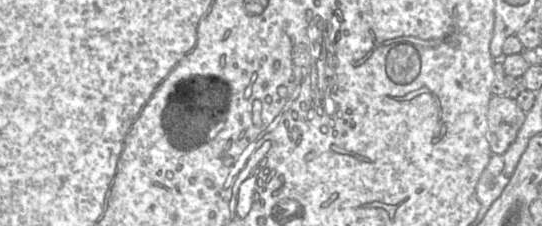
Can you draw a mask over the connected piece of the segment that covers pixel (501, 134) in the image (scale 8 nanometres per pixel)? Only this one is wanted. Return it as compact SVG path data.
M492 96L488 104L488 143L493 154L503 154L514 142L525 120L515 99Z

